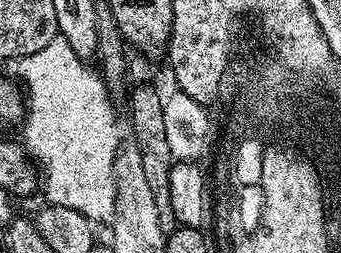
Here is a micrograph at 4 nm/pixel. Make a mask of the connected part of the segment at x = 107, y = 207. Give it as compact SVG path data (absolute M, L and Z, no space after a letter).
M57 37L50 41L50 45L45 45L42 49L38 49L38 53L30 53L24 59L19 60L20 67L19 78L22 80L23 90L26 92L26 110L22 116L22 124L24 123L24 139L23 146L26 148L27 154L34 160L37 168L42 172L42 192L48 198L47 202L53 207L65 207L66 209L74 209L78 213L82 213L87 219L92 220L93 224L107 224L116 217L116 189L114 163L115 155L118 153L122 144L120 138L120 123L116 120L116 107L111 103L110 94L107 85L104 83L101 72L95 66L89 65L85 60L76 56L74 49L70 49L70 41L66 41L63 37Z

